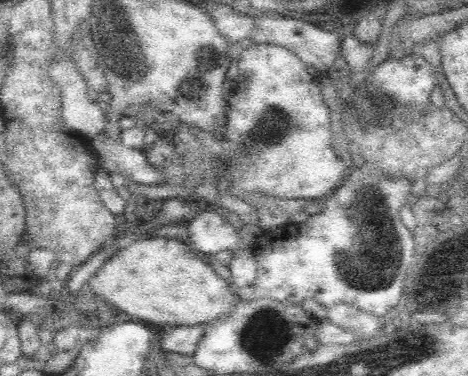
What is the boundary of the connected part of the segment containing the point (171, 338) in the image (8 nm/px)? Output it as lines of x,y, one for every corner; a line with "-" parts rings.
206,324
172,326
158,338
158,344
162,352
178,352
184,356
194,356
198,340
204,334
204,330
206,330

